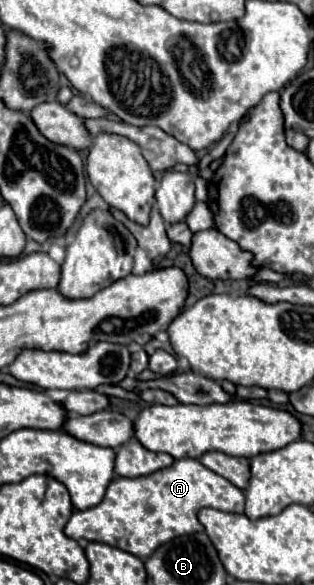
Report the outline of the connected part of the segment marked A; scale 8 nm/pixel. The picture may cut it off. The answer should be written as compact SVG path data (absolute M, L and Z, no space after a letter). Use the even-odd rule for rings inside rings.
M178 459L170 467L144 477L112 479L102 503L86 511L74 511L64 533L76 541L108 543L146 559L162 543L202 531L196 515L204 507L244 513L244 493L218 473L206 469L198 459Z

